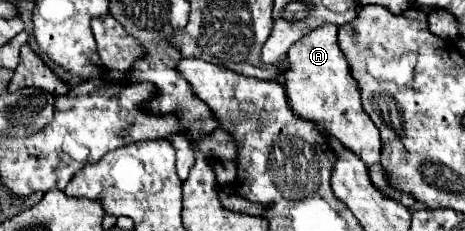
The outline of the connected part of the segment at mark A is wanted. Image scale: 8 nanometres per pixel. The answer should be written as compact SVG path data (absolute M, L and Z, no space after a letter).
M324 24L300 38L300 42L288 50L288 62L290 68L284 74L284 88L292 110L300 118L316 122L330 136L340 140L340 144L354 152L366 166L376 164L382 148L380 134L372 118L362 108L358 82L352 78L348 62L338 46L338 26Z

